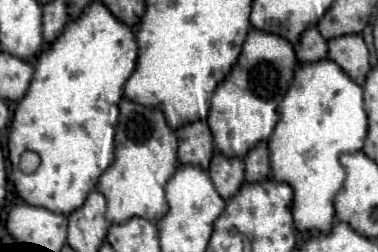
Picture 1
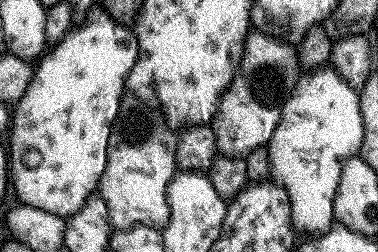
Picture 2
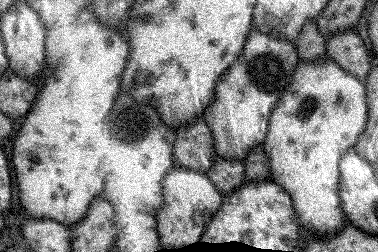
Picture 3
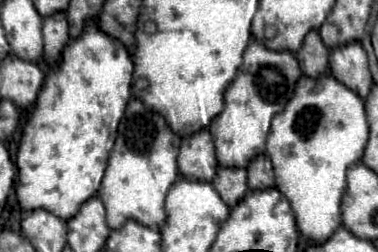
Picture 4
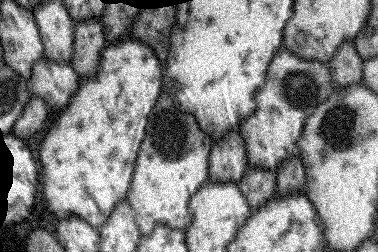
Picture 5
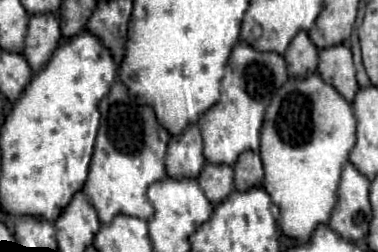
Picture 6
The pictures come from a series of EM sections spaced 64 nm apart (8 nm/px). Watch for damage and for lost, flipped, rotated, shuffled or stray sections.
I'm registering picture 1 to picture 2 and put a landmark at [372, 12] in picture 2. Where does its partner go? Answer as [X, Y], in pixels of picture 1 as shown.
[365, 16]

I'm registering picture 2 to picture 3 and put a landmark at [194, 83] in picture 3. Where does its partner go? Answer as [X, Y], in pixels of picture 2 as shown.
[202, 96]

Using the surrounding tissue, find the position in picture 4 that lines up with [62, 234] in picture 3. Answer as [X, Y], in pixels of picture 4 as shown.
[56, 223]

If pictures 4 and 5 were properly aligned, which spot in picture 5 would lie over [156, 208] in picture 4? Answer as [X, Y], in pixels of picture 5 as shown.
[182, 208]

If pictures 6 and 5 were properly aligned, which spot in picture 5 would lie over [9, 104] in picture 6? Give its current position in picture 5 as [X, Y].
[55, 117]

